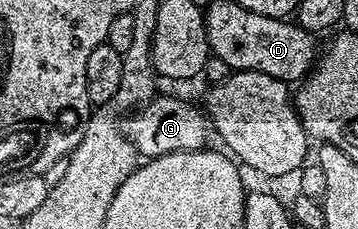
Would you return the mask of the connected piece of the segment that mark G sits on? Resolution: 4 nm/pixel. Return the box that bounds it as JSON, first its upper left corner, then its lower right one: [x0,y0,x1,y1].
[121,95,213,159]

